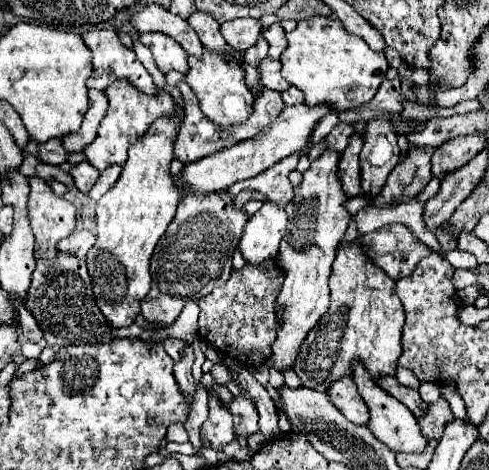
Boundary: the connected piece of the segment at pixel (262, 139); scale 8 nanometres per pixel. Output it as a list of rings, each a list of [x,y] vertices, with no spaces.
[[[303,102],[303,104],[297,104],[297,106],[285,108],[277,116],[277,120],[273,120],[257,136],[253,136],[249,140],[243,140],[243,142],[235,144],[233,148],[221,150],[221,152],[217,152],[213,156],[205,156],[205,158],[185,166],[181,180],[191,184],[195,190],[211,192],[211,190],[229,188],[231,184],[235,184],[239,180],[245,180],[245,178],[253,178],[259,172],[263,172],[269,166],[273,166],[275,162],[279,162],[285,156],[293,154],[295,150],[303,150],[307,146],[307,142],[309,142],[309,136],[313,134],[313,126],[317,126],[319,120],[323,116],[327,116],[329,112],[333,112],[333,110],[327,104],[317,104],[315,108],[307,108],[305,102]]]

